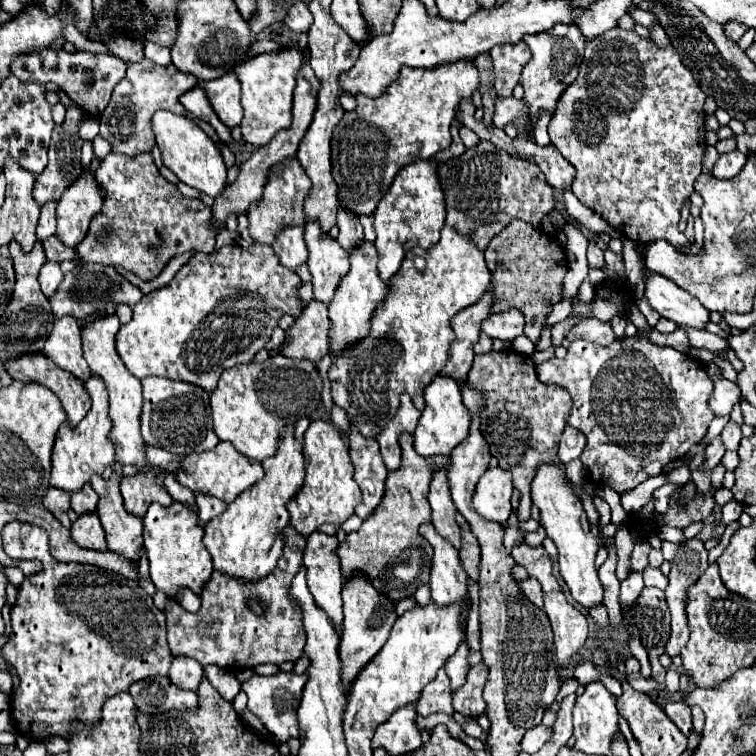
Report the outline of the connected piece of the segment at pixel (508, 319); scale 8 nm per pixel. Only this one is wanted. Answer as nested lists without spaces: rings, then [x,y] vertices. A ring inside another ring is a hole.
[[[517,309],[505,313],[491,313],[483,323],[481,331],[491,339],[513,341],[517,335],[523,335],[523,315]]]

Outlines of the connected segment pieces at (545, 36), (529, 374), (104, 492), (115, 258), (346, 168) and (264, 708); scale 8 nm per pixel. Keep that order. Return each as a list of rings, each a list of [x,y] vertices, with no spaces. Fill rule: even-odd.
[[[575,23],[567,25],[567,39],[553,37],[549,31],[545,31],[545,33],[523,37],[523,41],[531,49],[531,59],[523,67],[519,83],[525,89],[525,101],[527,101],[529,111],[531,111],[531,115],[529,115],[529,121],[531,121],[533,117],[537,117],[539,109],[547,109],[551,113],[555,111],[555,105],[557,105],[557,99],[561,97],[561,93],[577,79],[581,57],[583,57],[587,41]]]
[[[489,351],[485,355],[475,355],[469,383],[485,393],[481,431],[491,447],[491,455],[497,457],[501,469],[513,475],[513,485],[521,491],[517,517],[519,523],[525,523],[531,511],[531,479],[535,477],[537,465],[557,459],[559,437],[573,399],[561,385],[541,383],[531,357],[519,355],[517,351]]]
[[[111,465],[113,475],[109,481],[103,477],[93,477],[91,485],[99,495],[97,513],[101,519],[101,525],[107,535],[107,549],[131,559],[139,561],[139,549],[143,547],[143,521],[139,517],[133,517],[123,507],[123,497],[119,493],[119,479],[123,465]]]
[[[109,153],[101,161],[95,175],[99,175],[99,183],[107,191],[107,197],[105,197],[101,213],[97,213],[97,217],[93,217],[93,221],[89,225],[89,233],[75,247],[77,261],[81,261],[81,263],[93,261],[93,263],[101,263],[101,265],[123,265],[123,269],[135,273],[139,279],[151,281],[163,271],[163,267],[167,265],[167,261],[173,255],[185,253],[189,249],[203,251],[203,253],[213,251],[217,233],[207,225],[211,221],[209,207],[203,205],[199,199],[187,199],[185,195],[181,195],[177,185],[169,183],[159,173],[159,169],[153,163],[151,153],[139,153],[137,157],[125,157],[123,153],[121,155]]]
[[[461,59],[447,65],[437,65],[433,69],[413,69],[401,67],[399,77],[387,87],[387,91],[379,99],[369,99],[365,95],[357,97],[357,109],[343,115],[337,123],[331,139],[331,165],[333,177],[337,181],[337,195],[345,209],[361,215],[373,213],[377,201],[389,189],[397,171],[417,157],[431,159],[437,151],[447,149],[451,145],[451,123],[461,105],[461,101],[471,101],[471,95],[479,91],[479,71],[473,59]]]
[[[279,671],[279,673],[269,675],[269,677],[253,675],[251,679],[247,679],[241,685],[241,689],[249,697],[249,711],[253,715],[257,715],[261,719],[261,723],[267,727],[267,731],[277,735],[277,739],[281,743],[285,743],[289,737],[297,737],[297,733],[299,733],[297,715],[295,713],[297,713],[297,707],[299,707],[299,701],[301,701],[301,691],[303,691],[305,681],[307,681],[305,673],[297,675],[293,671],[289,671],[289,673]]]

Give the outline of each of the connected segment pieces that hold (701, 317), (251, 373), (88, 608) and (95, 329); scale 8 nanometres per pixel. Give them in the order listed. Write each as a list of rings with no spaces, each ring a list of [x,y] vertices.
[[[659,273],[647,275],[645,297],[661,317],[675,321],[677,325],[705,329],[705,323],[709,321],[709,311],[693,295]]]
[[[283,353],[265,361],[249,361],[225,369],[215,391],[211,391],[213,429],[221,441],[229,441],[239,453],[263,461],[277,453],[281,431],[297,419],[309,417],[321,403],[323,379],[309,359],[291,359]]]
[[[55,563],[53,567],[43,567],[37,575],[25,577],[21,583],[17,603],[11,609],[13,631],[1,649],[3,659],[21,681],[15,693],[11,693],[11,715],[15,727],[29,741],[43,741],[51,735],[67,739],[71,719],[97,723],[107,697],[127,691],[139,679],[167,675],[173,659],[165,639],[165,615],[137,581],[93,565]]]
[[[117,315],[113,317],[93,317],[93,321],[89,321],[89,325],[81,327],[81,339],[83,339],[83,355],[91,367],[91,373],[99,375],[109,391],[109,417],[113,421],[113,431],[111,431],[111,439],[115,443],[115,459],[123,465],[133,463],[139,471],[147,471],[145,465],[145,453],[143,453],[143,437],[141,437],[141,429],[139,429],[139,415],[141,415],[141,383],[137,377],[133,377],[125,363],[121,361],[121,357],[117,355],[115,349],[115,335],[117,329],[121,327]]]

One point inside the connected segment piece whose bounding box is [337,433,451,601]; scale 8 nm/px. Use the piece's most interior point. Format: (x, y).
(389, 548)

